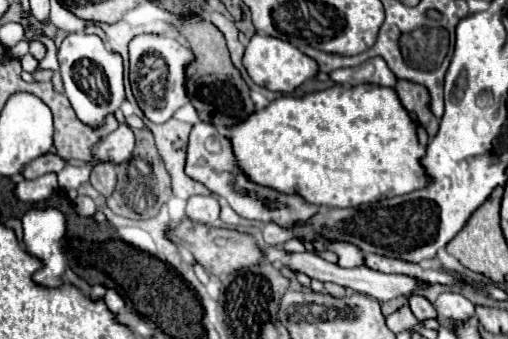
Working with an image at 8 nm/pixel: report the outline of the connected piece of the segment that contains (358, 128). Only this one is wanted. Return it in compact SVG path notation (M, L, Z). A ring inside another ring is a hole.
M338 84L338 86L332 86L332 88L322 90L322 92L306 94L302 98L280 96L268 108L256 110L244 122L232 126L228 138L232 140L232 148L234 148L238 166L242 168L242 172L248 174L248 178L252 182L276 188L276 190L280 190L284 194L298 192L310 204L332 206L332 208L350 208L350 206L378 202L380 198L394 198L394 196L400 196L400 194L410 194L410 192L414 192L418 188L426 188L426 184L430 184L430 176L426 176L426 168L422 168L422 156L424 156L424 152L422 152L420 142L418 142L418 132L416 130L418 130L418 120L414 120L410 116L410 112L402 106L402 102L400 102L400 98L398 98L394 88L378 88L378 84L360 84L360 86L354 86L354 88L350 88L350 86L346 88L346 86Z

